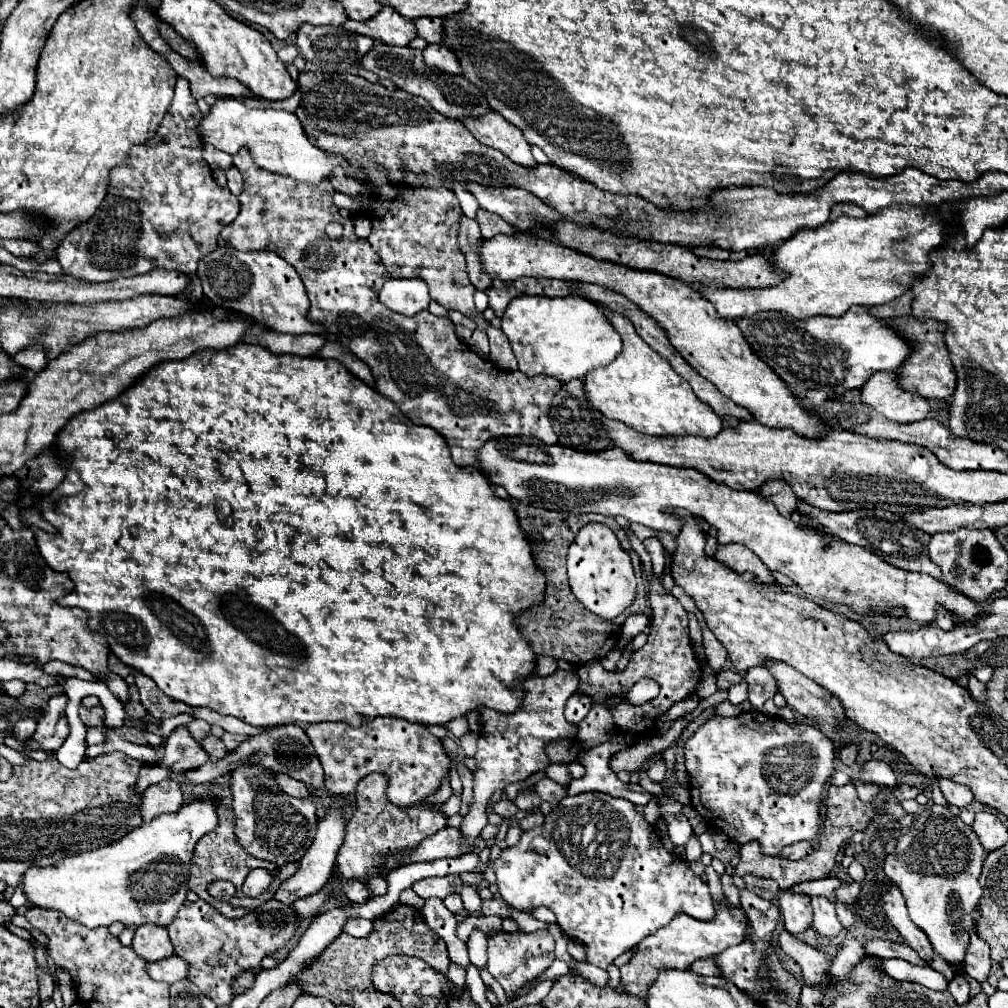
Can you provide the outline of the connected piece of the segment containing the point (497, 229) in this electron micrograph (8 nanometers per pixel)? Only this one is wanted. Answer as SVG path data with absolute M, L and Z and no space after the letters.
M483 208L477 212L477 222L481 226L483 238L493 238L495 234L501 234L501 232L503 234L515 234L513 228L511 228L511 224L507 224L505 220L501 220L501 216L491 214L491 212L483 210Z

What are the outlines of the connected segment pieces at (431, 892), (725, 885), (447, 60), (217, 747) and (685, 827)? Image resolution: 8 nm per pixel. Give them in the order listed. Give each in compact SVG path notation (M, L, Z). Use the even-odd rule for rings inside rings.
M445 876L445 878L427 878L413 884L413 890L421 898L445 898L451 892L457 892L457 880L459 876Z
M724 873L721 877L721 884L728 901L732 905L741 908L739 889L733 884L732 877Z
M429 44L425 48L425 64L429 68L437 68L447 74L461 74L459 60L455 58L455 54L449 48L445 48L441 44Z
M213 734L205 736L205 738L201 740L201 746L203 746L203 750L205 750L207 754L217 756L217 758L223 758L223 756L227 754L227 748L223 746L223 742L221 742L217 736L213 736Z
M671 814L667 818L667 832L675 846L685 846L689 842L689 838L693 836L691 824L683 814Z

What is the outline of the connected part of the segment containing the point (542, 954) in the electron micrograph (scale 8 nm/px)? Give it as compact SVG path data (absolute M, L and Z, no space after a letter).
M539 930L533 934L521 934L521 936L503 936L503 932L497 932L489 936L487 968L502 986L506 996L514 1000L523 995L521 989L527 982L531 982L535 976L539 976L543 970L551 966L551 962L555 960L553 948L555 948L555 940L553 936L547 934L547 930Z

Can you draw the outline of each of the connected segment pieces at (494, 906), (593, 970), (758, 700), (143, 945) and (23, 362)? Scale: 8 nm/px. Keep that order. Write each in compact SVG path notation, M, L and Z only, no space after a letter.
M493 898L493 900L483 900L483 914L485 914L485 916L495 914L495 916L499 916L499 918L509 918L509 916L511 916L509 910L507 910L507 904L505 904L503 900L497 900L497 898Z
M573 960L569 964L569 972L571 974L579 974L579 976L585 976L585 980L589 980L591 984L595 986L607 986L607 970L601 970L593 964L587 964L587 962L579 962L579 960Z
M761 666L745 672L745 682L749 684L749 702L757 710L761 710L765 700L773 698L773 694L777 692L777 684L773 682L773 676L765 672L765 668Z
M157 924L139 926L135 930L135 938L133 938L131 946L147 962L155 962L155 960L173 956L173 944L169 940L169 934L165 928L157 926Z
M33 345L14 356L16 364L39 373L47 366L47 359L41 345Z

